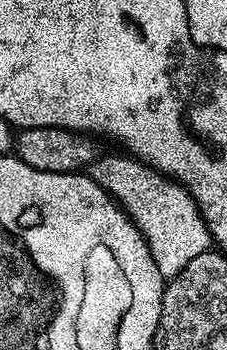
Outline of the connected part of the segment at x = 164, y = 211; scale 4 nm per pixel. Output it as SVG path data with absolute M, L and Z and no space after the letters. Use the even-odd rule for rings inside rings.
M133 156L125 157L99 157L89 167L88 173L114 197L114 201L142 231L163 279L172 279L188 263L196 260L196 256L211 249L210 228L202 218L198 203L181 182L175 182L173 178L166 177L153 166Z

